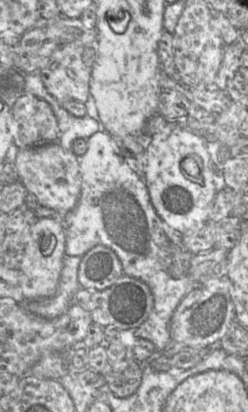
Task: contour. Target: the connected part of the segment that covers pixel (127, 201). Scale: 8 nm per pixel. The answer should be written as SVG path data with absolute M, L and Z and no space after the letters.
M30 73L25 75L25 83L24 83L24 92L27 94L31 94L35 97L38 97L40 99L43 99L46 101L52 108L54 115L57 119L58 123L58 138L56 140L57 144L61 147L63 151L66 153L72 152L72 144L73 142L78 138L87 139L87 150L86 152L81 156L76 156L76 161L78 162L80 174L81 174L81 193L78 199L78 202L76 206L67 213L67 222L66 222L66 228L65 228L65 254L66 256L79 256L82 257L87 251L89 251L91 248L93 248L96 245L104 245L106 247L109 247L112 249L116 255L118 256L122 267L123 267L123 273L124 275L137 278L144 283L146 283L153 295L154 303L153 308L148 316L148 318L137 328L134 330L134 334L137 338L143 338L151 341L155 347L156 350L164 350L169 343L171 342L171 336L170 336L170 321L172 318L172 315L178 306L179 302L184 298L186 294L188 294L192 289L194 289L198 282L191 280L190 275L190 261L193 256L193 254L185 247L181 234L179 234L176 230L174 230L172 227L170 227L166 222L164 222L161 217L156 212L150 196L149 192L145 183L145 180L143 178L143 175L139 175L132 166L128 163L128 161L125 159L125 157L122 155L122 151L120 147L118 146L118 141L116 138L114 138L112 135L110 135L107 131L99 131L99 125L97 121L95 121L93 118L89 117L88 115L85 115L83 117L76 117L72 114L70 114L68 111L66 111L64 108L62 108L58 101L46 90L41 77L39 73Z

